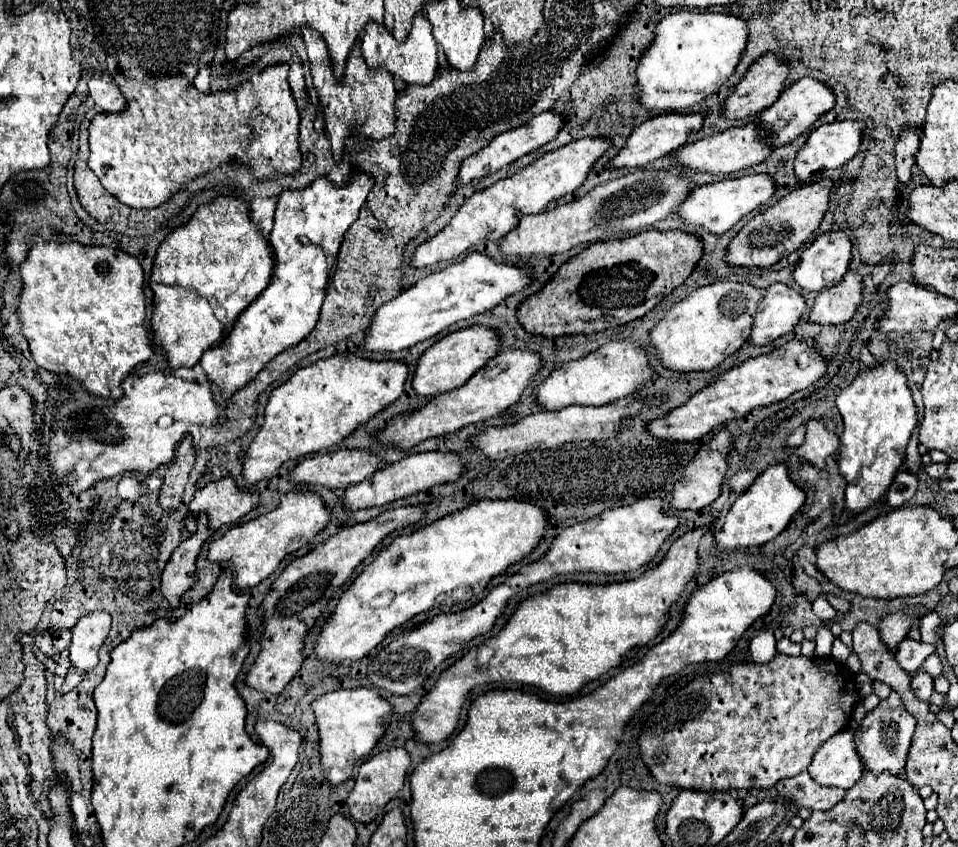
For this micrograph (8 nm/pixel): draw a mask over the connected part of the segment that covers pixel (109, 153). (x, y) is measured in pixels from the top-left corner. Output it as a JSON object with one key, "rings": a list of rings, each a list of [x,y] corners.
{"rings":[[[270,64],[248,82],[234,90],[200,92],[180,72],[174,74],[146,74],[142,80],[132,82],[120,68],[112,74],[112,80],[120,86],[126,108],[120,112],[98,112],[88,126],[90,132],[90,168],[100,178],[102,186],[116,196],[122,204],[132,208],[156,208],[164,204],[176,190],[210,168],[226,160],[242,160],[252,166],[254,176],[260,180],[274,178],[274,172],[292,174],[300,168],[300,114],[296,98],[288,84],[288,64]]]}

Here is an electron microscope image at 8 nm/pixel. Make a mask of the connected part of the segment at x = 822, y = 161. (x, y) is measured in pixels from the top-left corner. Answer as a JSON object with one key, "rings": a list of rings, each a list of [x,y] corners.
{"rings":[[[840,120],[840,122],[832,122],[832,124],[824,124],[820,128],[816,128],[808,136],[806,144],[796,152],[796,158],[794,158],[796,178],[802,182],[808,182],[810,176],[816,172],[824,172],[830,168],[844,166],[858,152],[862,128],[864,128],[864,122],[856,122],[856,120]]]}

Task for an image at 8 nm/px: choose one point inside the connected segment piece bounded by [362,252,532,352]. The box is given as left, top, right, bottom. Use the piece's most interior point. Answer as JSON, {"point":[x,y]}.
{"point":[462,290]}

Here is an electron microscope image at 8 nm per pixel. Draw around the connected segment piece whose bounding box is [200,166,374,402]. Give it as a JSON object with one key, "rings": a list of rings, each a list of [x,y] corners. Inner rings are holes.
{"rings":[[[352,166],[350,178],[344,186],[334,186],[328,176],[320,176],[314,182],[310,182],[308,186],[304,186],[302,190],[284,190],[278,196],[274,228],[268,236],[270,246],[274,248],[274,258],[276,258],[272,284],[268,286],[266,292],[262,292],[262,296],[256,298],[256,302],[252,302],[238,316],[234,328],[224,338],[224,342],[212,350],[206,350],[200,360],[200,366],[204,368],[208,380],[220,388],[224,402],[230,402],[232,394],[236,390],[244,388],[276,354],[292,348],[294,344],[304,340],[304,336],[308,336],[308,332],[312,332],[312,328],[318,322],[318,314],[320,314],[320,306],[324,302],[324,292],[326,292],[330,274],[334,272],[334,266],[336,266],[336,256],[338,256],[342,236],[356,220],[362,204],[366,202],[368,192],[372,190],[372,184],[374,184],[374,180],[370,174]]]}

